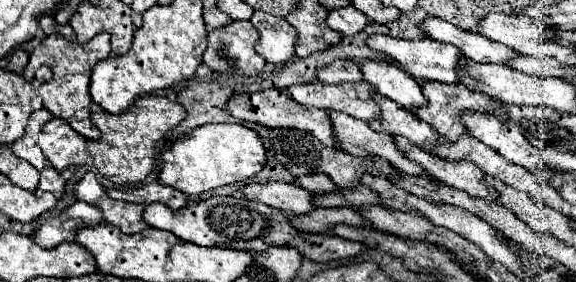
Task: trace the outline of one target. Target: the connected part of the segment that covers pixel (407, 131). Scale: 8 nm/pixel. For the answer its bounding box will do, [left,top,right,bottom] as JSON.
[369,94,441,148]

